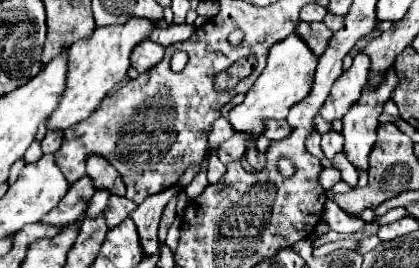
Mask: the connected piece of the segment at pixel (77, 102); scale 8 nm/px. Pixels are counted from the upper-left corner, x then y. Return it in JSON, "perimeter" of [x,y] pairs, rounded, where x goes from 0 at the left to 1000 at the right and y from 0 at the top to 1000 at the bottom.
{"perimeter":[[[315,63],[315,78],[301,78],[296,93],[229,101],[220,138],[210,138],[200,153],[181,153],[162,183],[158,340],[148,347],[148,377],[143,377],[134,422],[124,422],[124,437],[115,444],[110,474],[153,489],[153,481],[181,466],[186,451],[205,444],[220,422],[220,407],[229,407],[234,384],[258,354],[258,340],[267,340],[301,287],[301,272],[310,257],[315,183],[334,153],[348,153],[353,131],[382,101],[387,101],[382,86],[363,93],[363,78],[344,78],[339,63]]]}

